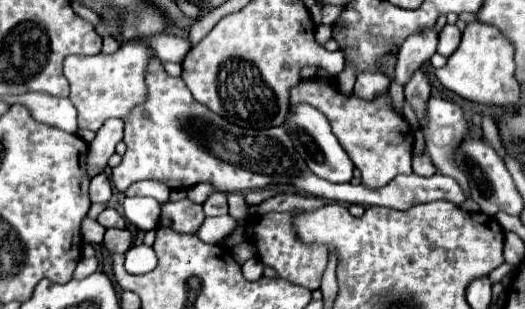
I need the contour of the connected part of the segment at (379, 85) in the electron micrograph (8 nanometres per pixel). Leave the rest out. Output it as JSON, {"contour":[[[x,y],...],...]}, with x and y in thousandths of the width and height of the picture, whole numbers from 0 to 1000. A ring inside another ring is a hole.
{"contour":[[[690,233],[678,249],[674,307],[693,324],[710,324],[724,298],[735,298],[743,256],[726,236]]]}

